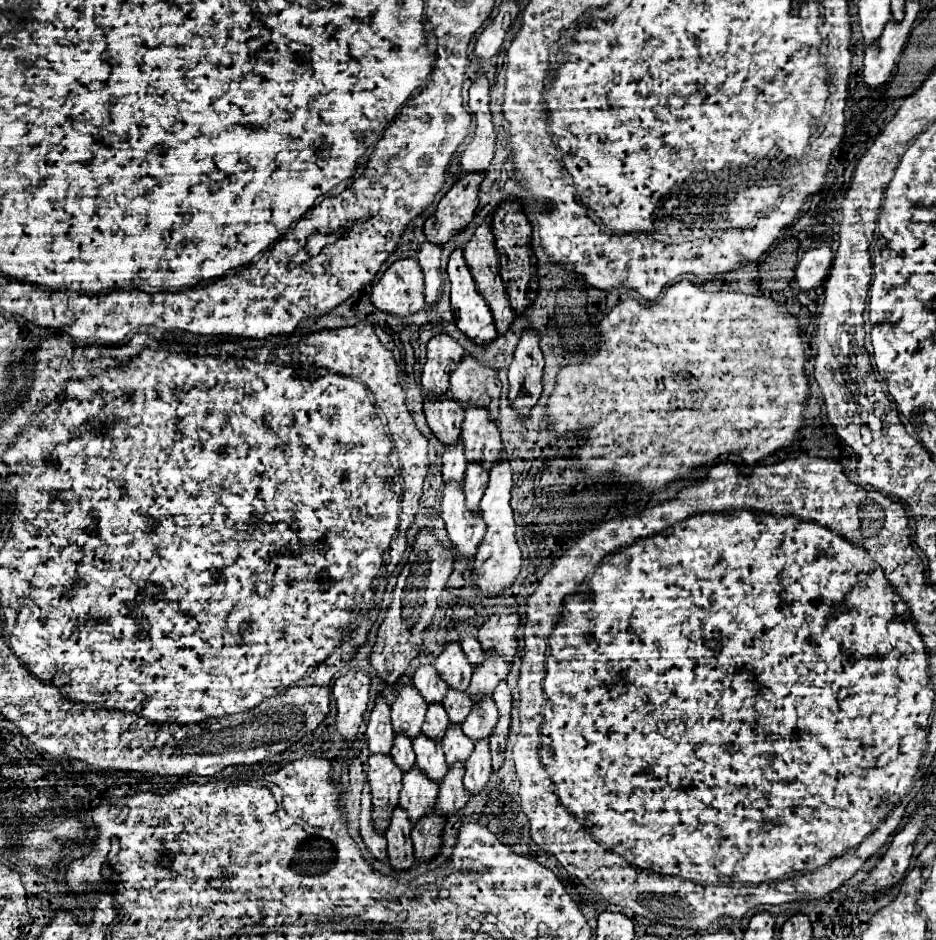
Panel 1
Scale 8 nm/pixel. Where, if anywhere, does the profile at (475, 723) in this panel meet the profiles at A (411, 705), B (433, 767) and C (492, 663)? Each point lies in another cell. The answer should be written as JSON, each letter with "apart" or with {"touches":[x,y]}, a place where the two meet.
{"A":"apart","B":"apart","C":{"touches":[481,696]}}

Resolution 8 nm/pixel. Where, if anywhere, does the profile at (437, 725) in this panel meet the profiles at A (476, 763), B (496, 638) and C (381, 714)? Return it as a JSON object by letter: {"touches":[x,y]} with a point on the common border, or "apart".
{"A":"apart","B":"apart","C":"apart"}

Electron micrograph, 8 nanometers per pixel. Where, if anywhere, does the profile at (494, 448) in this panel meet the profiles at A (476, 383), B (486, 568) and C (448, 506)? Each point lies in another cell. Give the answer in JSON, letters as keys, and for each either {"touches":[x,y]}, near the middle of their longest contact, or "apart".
{"A":{"touches":[483,407]},"B":{"touches":[497,460]},"C":"apart"}

